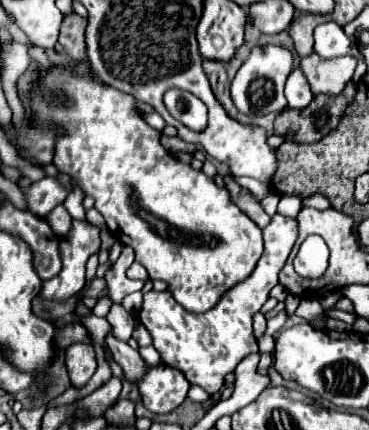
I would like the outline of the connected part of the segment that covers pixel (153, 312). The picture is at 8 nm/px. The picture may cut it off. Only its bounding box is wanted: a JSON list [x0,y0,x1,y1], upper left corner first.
[139,213,297,395]

